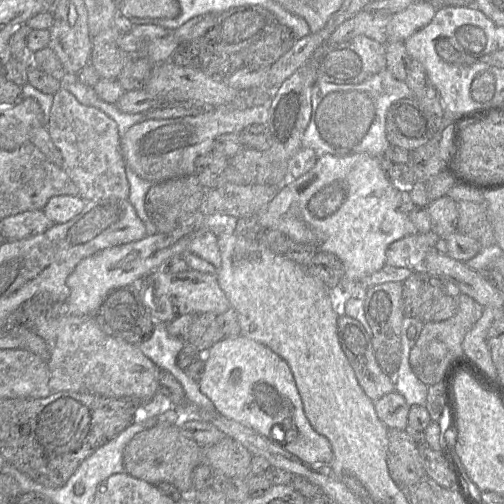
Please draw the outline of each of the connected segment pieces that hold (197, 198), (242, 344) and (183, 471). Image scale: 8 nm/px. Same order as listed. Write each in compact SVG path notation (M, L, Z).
M126 163L125 172L129 183L128 200L145 224L148 236L169 233L178 228L186 219L198 211L206 191L206 188L194 174L162 182L150 182L139 177Z
M243 335L233 336L233 337L225 337L220 341L216 342L210 349L204 354L204 372L200 380L198 381L198 386L200 392L205 395L214 405L215 410L220 413L221 415L234 420L253 431L257 432L258 434L266 437L269 441L271 441L276 446L282 448L283 450L297 456L298 458L308 462L308 463L320 463L325 465L330 465L333 459L333 451L329 440L318 434L311 426L310 422L308 421L301 397L299 395L294 377L292 375L291 369L289 365L276 353L274 353L271 349L267 346L249 339Z
M158 424L137 433L123 450L124 472L152 485L172 484L184 495L193 492L192 473L202 463L203 448L173 424Z

